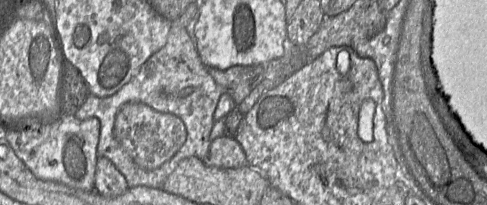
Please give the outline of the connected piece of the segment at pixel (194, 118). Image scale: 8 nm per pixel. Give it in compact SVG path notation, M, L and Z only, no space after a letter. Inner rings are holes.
M177 19L171 23L166 44L148 58L136 76L111 96L100 98L90 93L74 116L79 120L92 117L99 120L98 156L108 158L125 177L129 187L162 188L167 177L181 160L187 157L203 160L207 156L210 132L214 123L213 114L222 93L222 88L201 61L186 27L182 26ZM128 102L141 102L158 112L173 114L179 117L186 127L187 136L184 144L171 159L154 170L144 170L137 166L114 137L113 127L116 114L120 107Z

